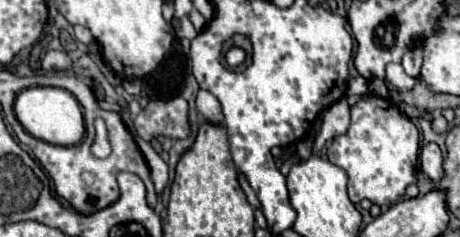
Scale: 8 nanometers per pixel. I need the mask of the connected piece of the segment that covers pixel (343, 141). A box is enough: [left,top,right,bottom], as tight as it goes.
[327,95,417,207]

